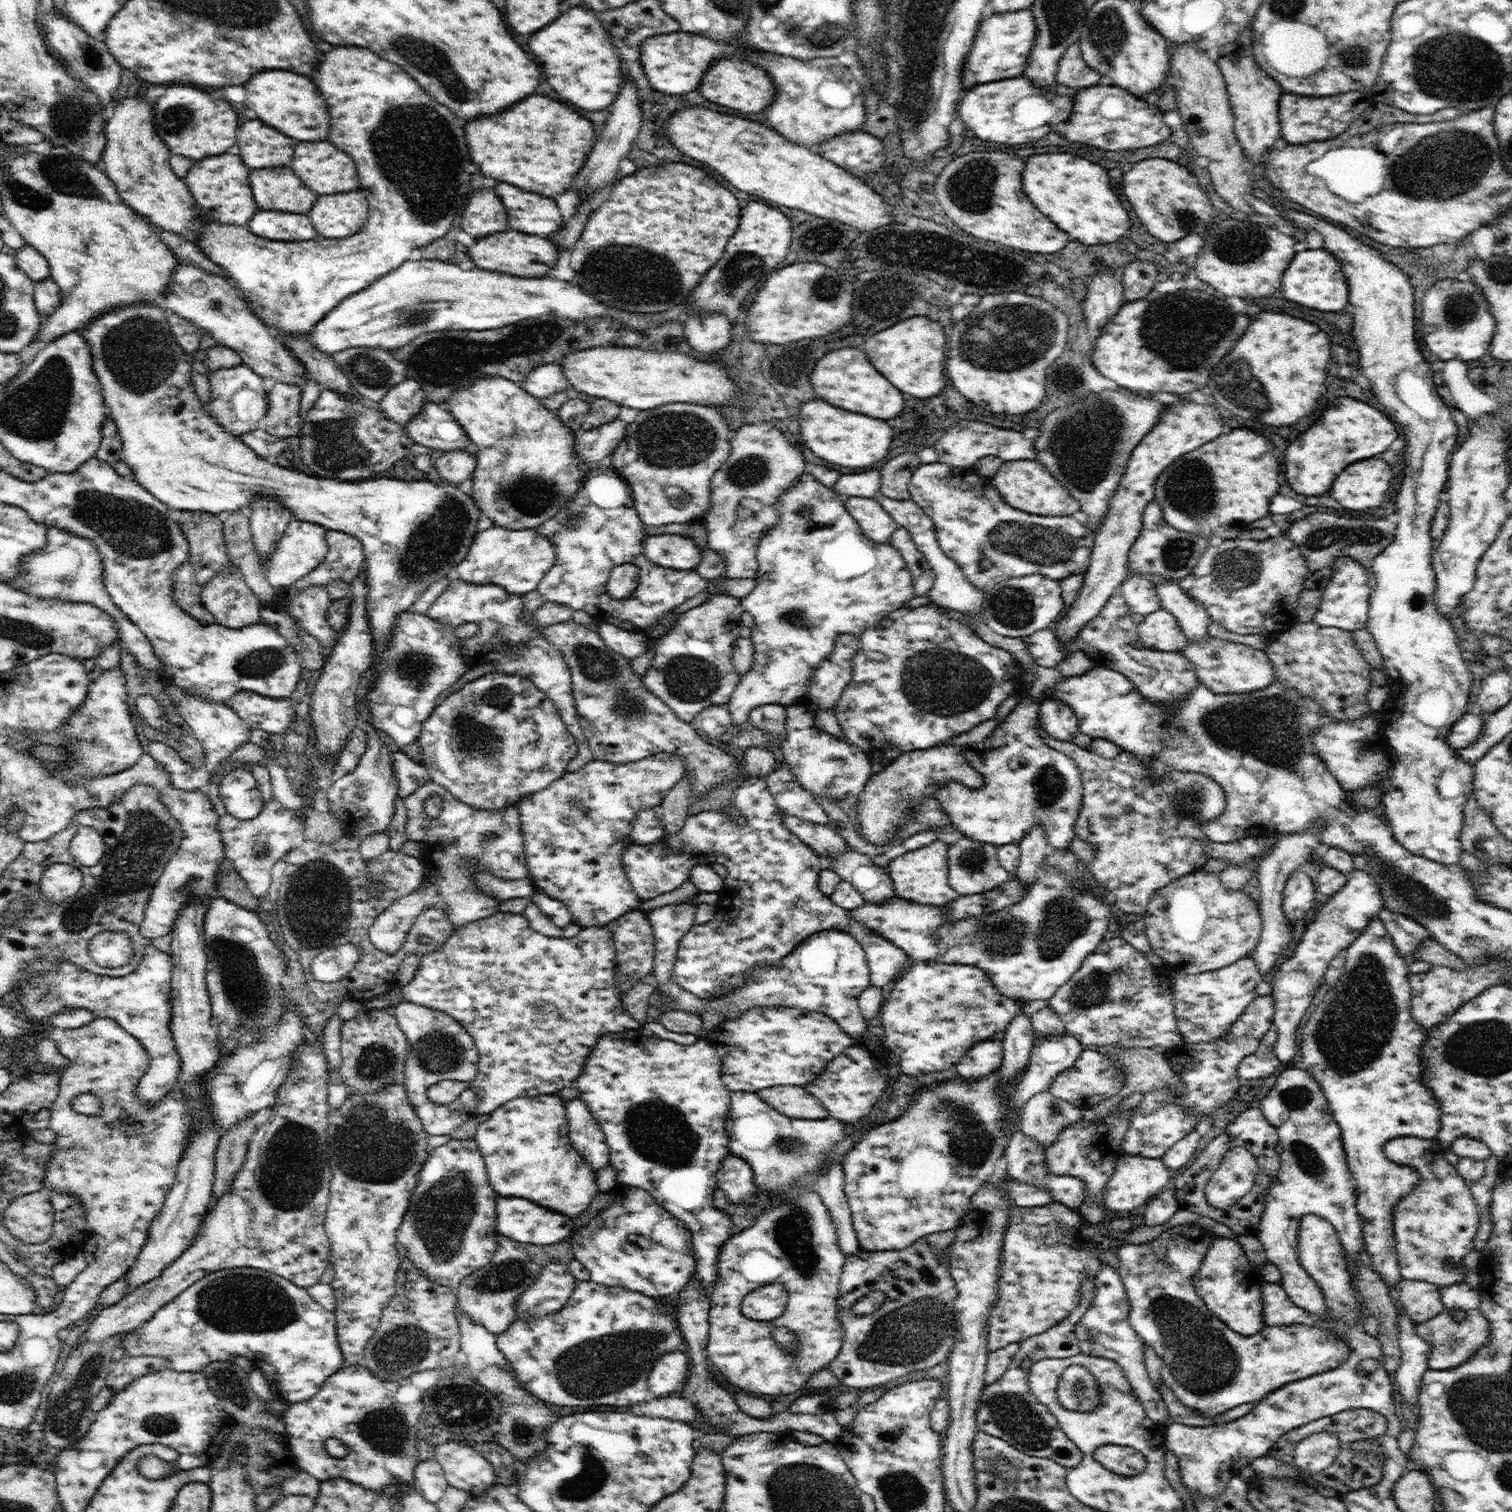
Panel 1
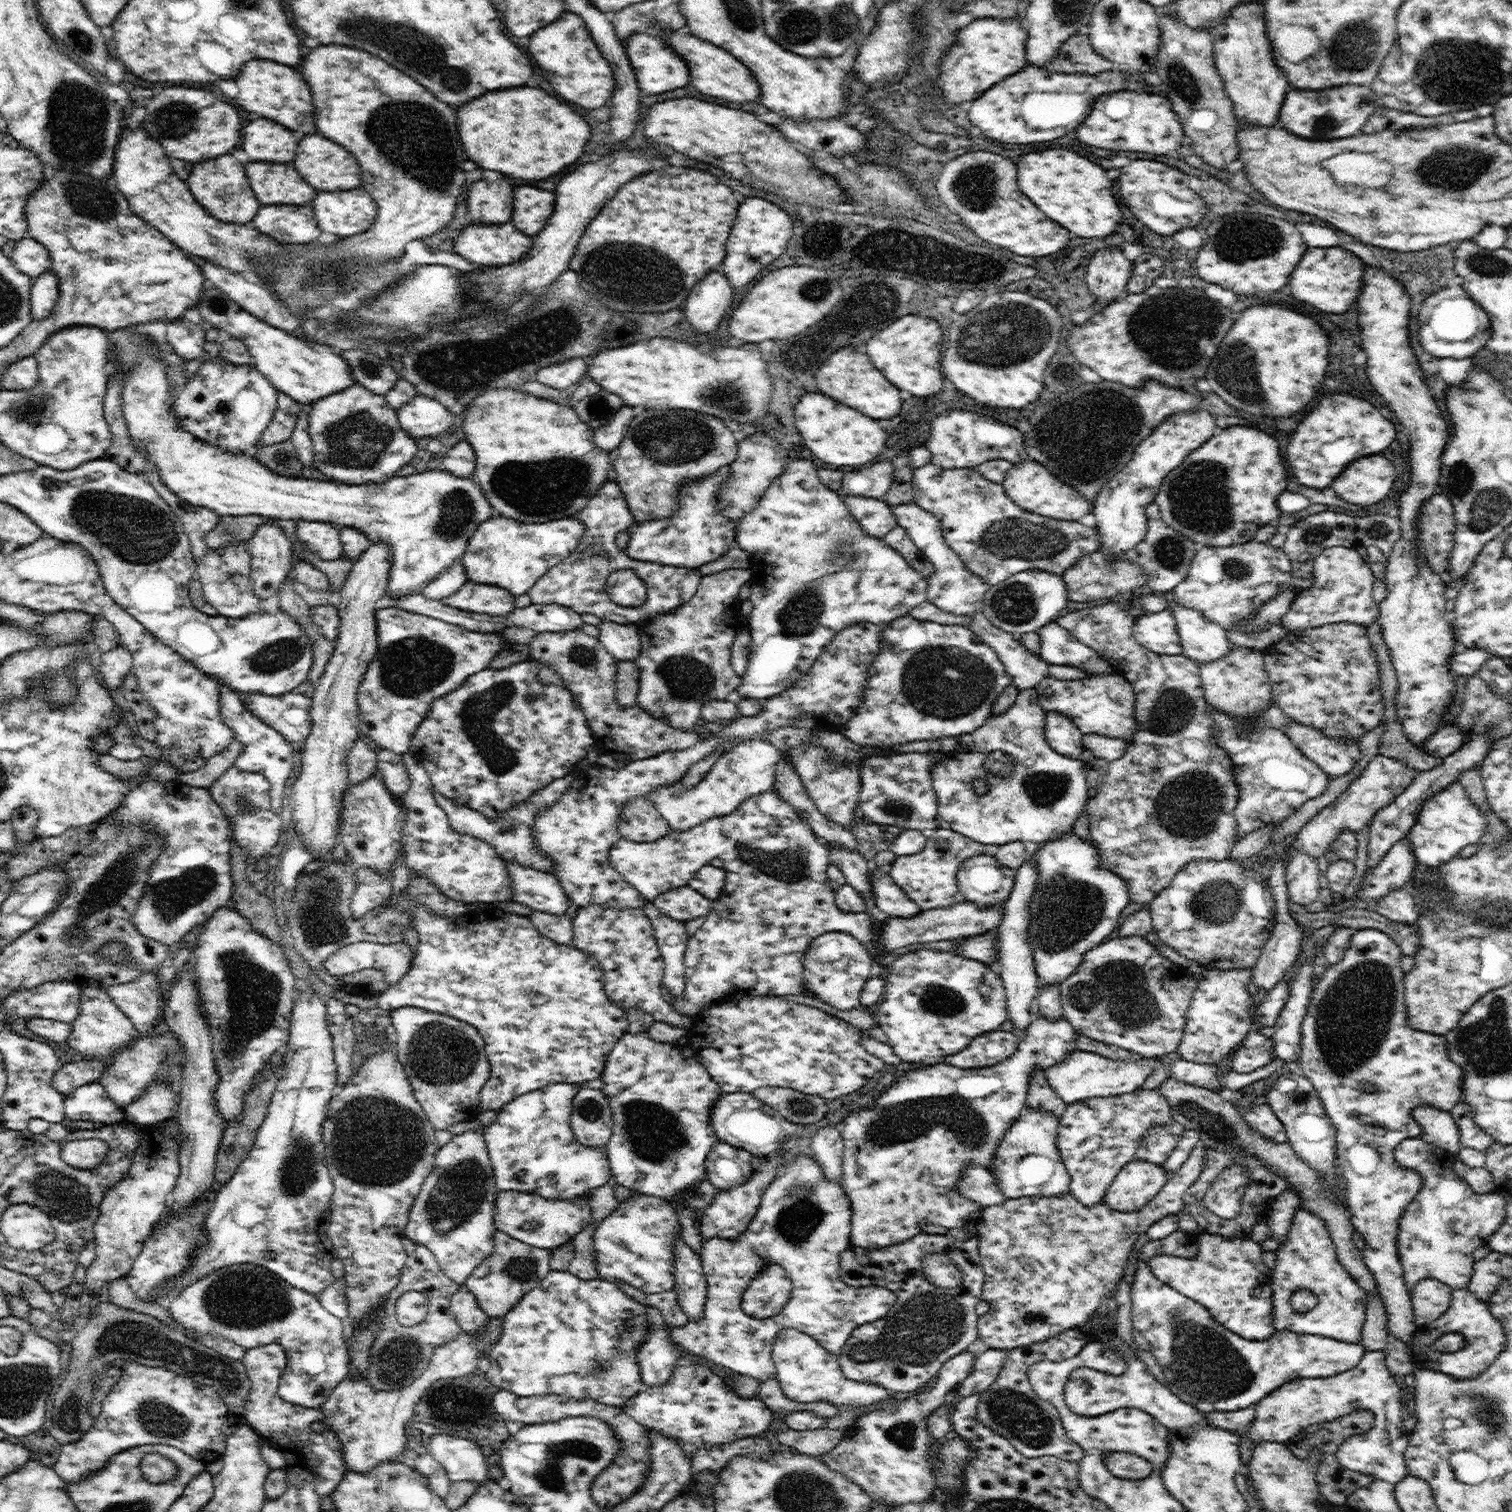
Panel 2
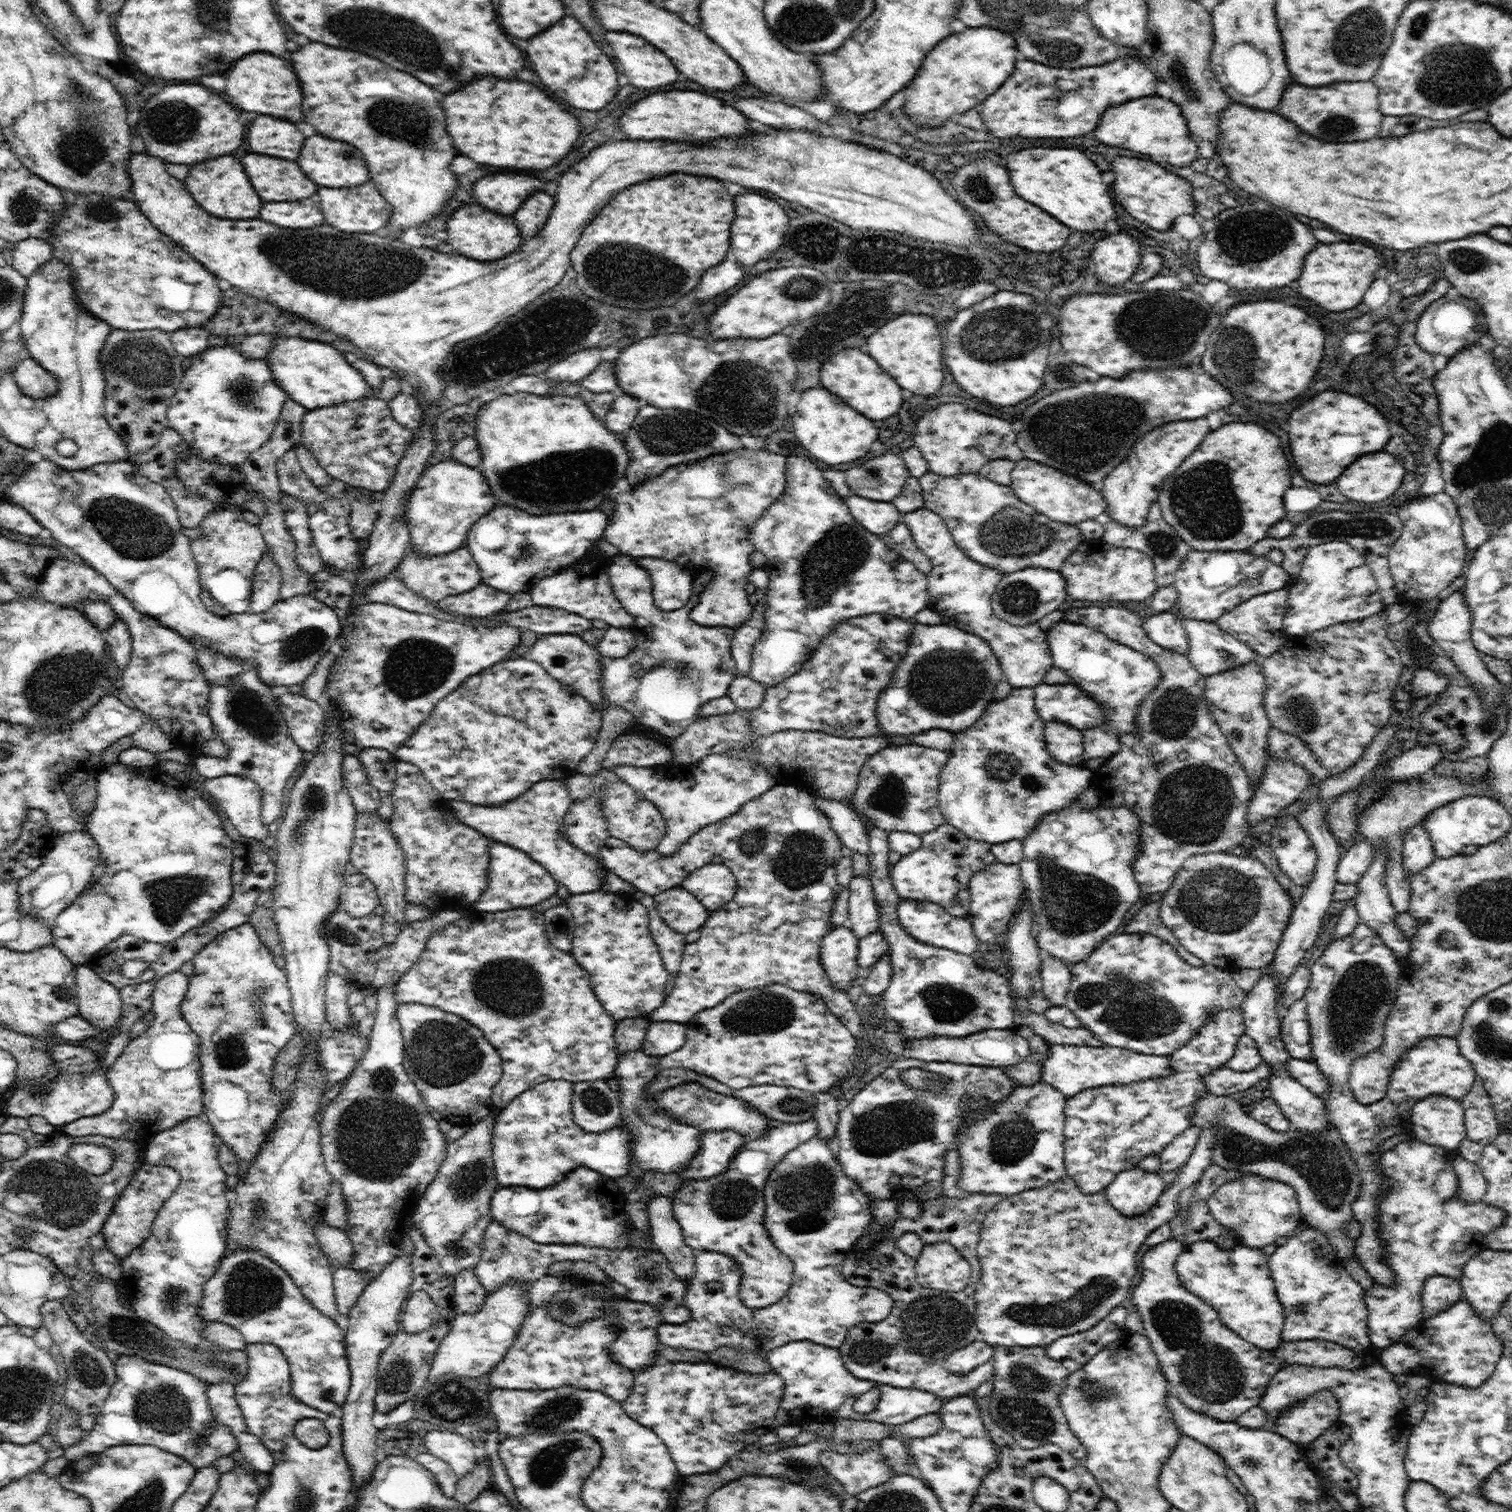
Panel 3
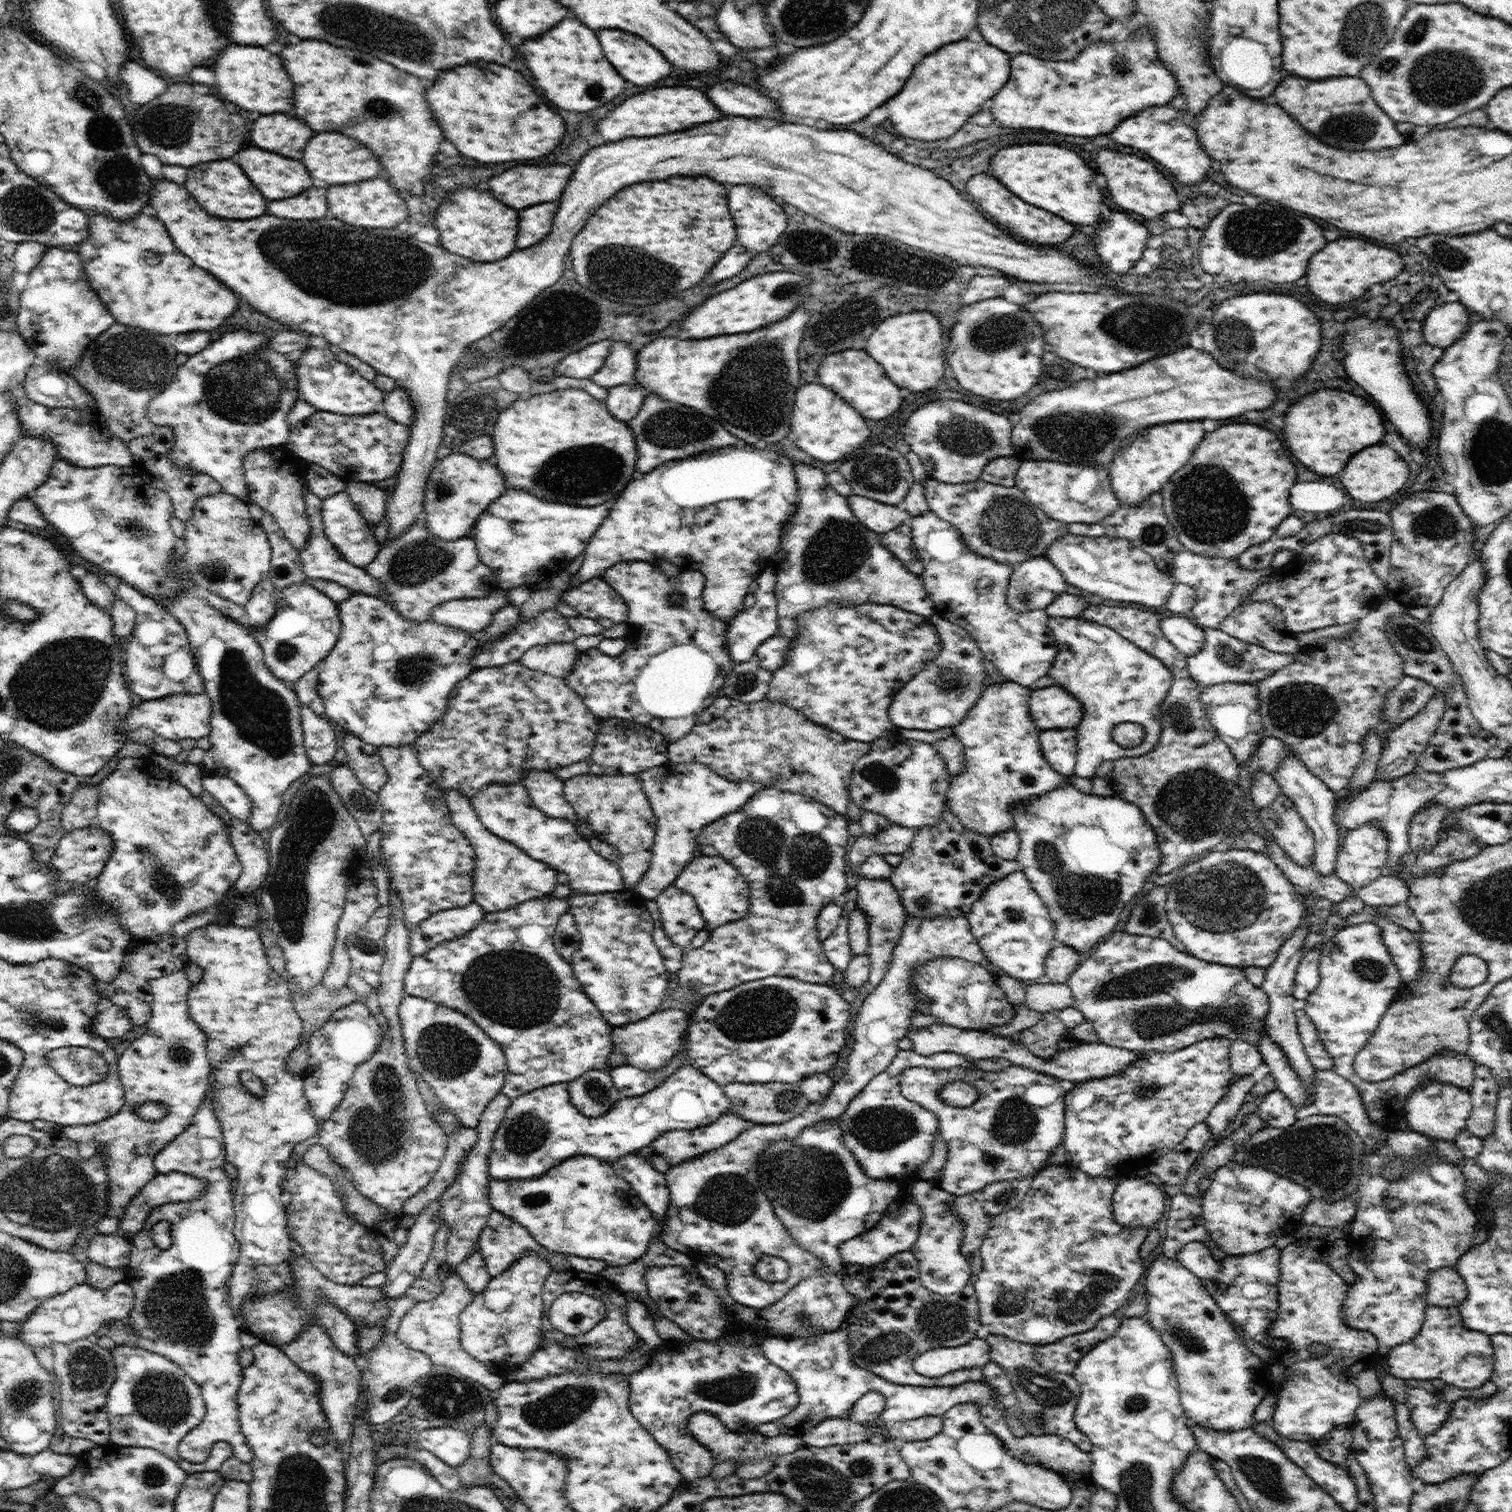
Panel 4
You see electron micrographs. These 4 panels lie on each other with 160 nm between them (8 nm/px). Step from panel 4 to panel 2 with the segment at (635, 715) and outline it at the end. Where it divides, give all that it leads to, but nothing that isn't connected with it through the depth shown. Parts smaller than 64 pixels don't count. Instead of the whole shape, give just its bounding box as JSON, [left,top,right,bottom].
[606,568,752,730]

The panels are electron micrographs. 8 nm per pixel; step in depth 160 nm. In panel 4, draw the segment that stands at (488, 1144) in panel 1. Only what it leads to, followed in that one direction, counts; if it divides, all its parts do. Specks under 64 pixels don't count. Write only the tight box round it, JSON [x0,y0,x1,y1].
[488,1063,731,1180]

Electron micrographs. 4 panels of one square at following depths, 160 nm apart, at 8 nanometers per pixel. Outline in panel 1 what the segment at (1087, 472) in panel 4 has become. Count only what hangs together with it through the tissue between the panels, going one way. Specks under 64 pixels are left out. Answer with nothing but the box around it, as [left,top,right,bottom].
[994,460,1081,517]

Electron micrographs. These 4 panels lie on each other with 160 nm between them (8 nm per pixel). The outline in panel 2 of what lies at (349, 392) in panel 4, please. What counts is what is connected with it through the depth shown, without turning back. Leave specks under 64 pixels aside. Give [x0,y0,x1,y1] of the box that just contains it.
[197,279,356,406]

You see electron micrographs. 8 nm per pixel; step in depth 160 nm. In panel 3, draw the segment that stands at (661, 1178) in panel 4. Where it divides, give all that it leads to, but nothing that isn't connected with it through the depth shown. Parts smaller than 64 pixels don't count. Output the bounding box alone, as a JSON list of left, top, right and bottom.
[647,1196,695,1284]

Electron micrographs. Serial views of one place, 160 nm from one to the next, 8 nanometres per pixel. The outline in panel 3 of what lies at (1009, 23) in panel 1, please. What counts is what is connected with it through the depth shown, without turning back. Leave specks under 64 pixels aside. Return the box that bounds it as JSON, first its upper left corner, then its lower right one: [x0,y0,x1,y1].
[904,25,1016,126]

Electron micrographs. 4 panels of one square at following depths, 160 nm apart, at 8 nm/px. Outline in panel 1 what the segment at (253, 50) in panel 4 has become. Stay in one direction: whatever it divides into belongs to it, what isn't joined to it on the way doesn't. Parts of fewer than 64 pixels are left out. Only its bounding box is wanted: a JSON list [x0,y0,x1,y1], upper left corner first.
[246,70,328,140]

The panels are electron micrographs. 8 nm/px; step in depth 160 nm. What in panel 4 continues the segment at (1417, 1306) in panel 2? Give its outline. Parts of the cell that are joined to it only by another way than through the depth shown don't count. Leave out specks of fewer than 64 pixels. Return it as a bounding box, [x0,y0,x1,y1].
[1426,1267,1467,1307]

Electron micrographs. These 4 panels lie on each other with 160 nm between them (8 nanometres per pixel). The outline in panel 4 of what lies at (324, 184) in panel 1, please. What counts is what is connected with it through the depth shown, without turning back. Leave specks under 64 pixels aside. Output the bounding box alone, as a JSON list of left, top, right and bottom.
[302,132,382,184]

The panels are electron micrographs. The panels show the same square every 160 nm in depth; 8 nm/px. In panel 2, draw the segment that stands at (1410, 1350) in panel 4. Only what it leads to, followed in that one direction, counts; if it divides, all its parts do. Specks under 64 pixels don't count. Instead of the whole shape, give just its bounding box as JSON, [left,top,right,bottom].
[1413,1288,1506,1378]

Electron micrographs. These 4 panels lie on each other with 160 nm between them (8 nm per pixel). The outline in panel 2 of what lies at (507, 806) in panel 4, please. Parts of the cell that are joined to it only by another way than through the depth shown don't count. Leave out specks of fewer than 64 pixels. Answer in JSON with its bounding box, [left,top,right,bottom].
[433,772,576,872]

